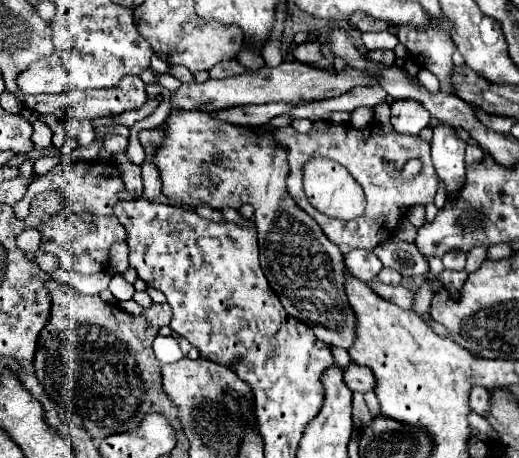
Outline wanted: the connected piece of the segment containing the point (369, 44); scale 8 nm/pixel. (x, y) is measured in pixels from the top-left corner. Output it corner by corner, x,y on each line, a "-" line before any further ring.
378,31
378,33
362,33
362,41
366,49
394,49
398,45
396,35
390,31

